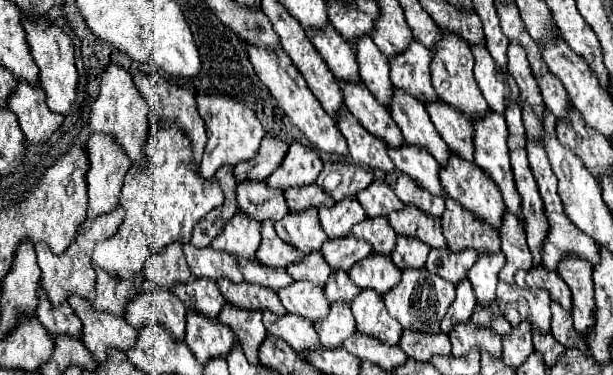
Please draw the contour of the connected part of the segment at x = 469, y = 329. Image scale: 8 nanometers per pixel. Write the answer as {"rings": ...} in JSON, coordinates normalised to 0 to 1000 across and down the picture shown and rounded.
{"rings":[[[760,856],[754,867],[741,867],[741,877],[731,888],[737,915],[741,952],[760,947],[767,931],[793,931],[806,952],[819,947],[819,899],[809,888],[799,888],[799,877],[780,877],[770,856]]]}

